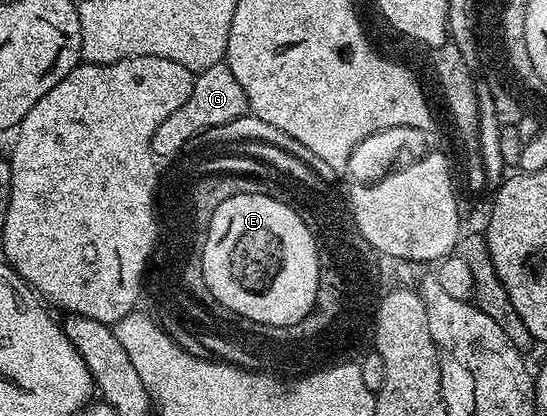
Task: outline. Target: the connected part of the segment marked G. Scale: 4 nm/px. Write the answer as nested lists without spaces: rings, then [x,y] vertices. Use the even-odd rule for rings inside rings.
[[[224,62],[216,66],[208,66],[208,70],[197,73],[194,77],[192,94],[188,94],[188,102],[180,106],[156,126],[156,134],[152,134],[152,146],[155,157],[159,161],[174,156],[178,151],[185,149],[197,135],[211,130],[212,127],[223,126],[224,123],[233,122],[248,112],[250,103],[240,87],[240,82],[232,75],[232,70]]]

